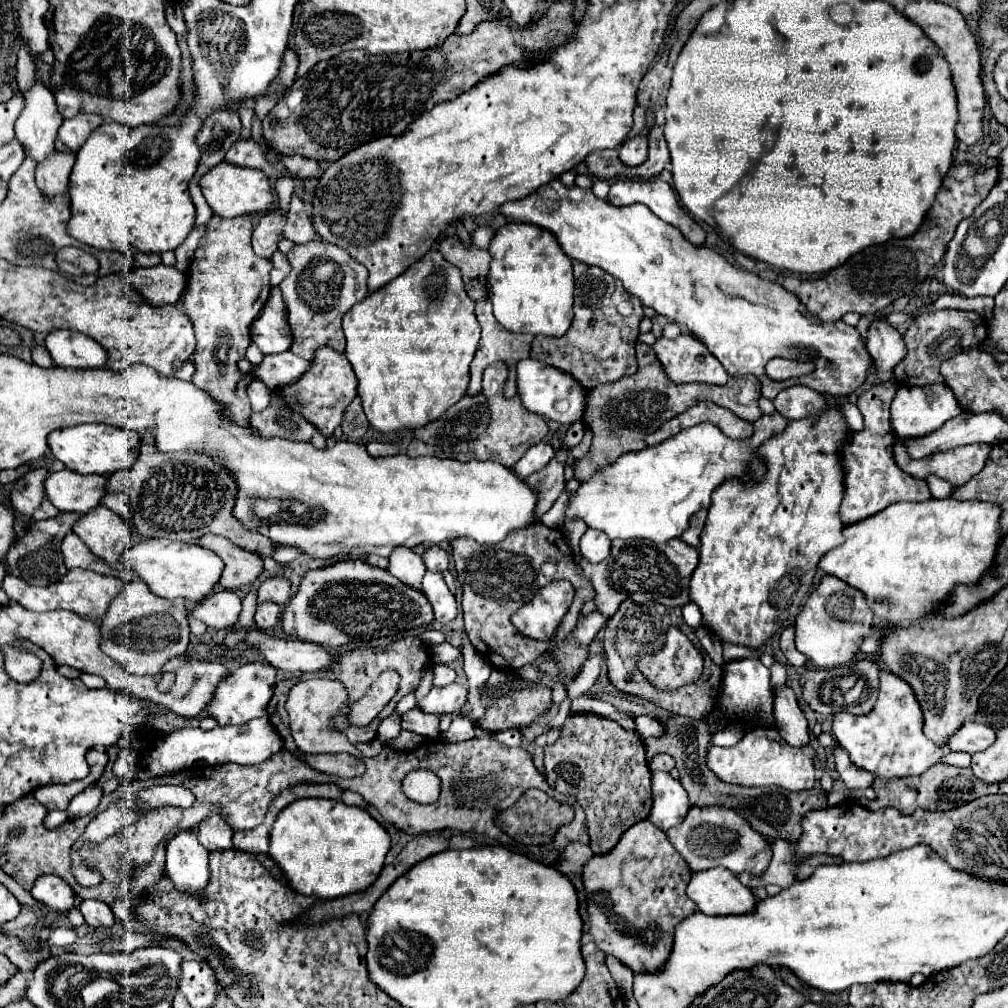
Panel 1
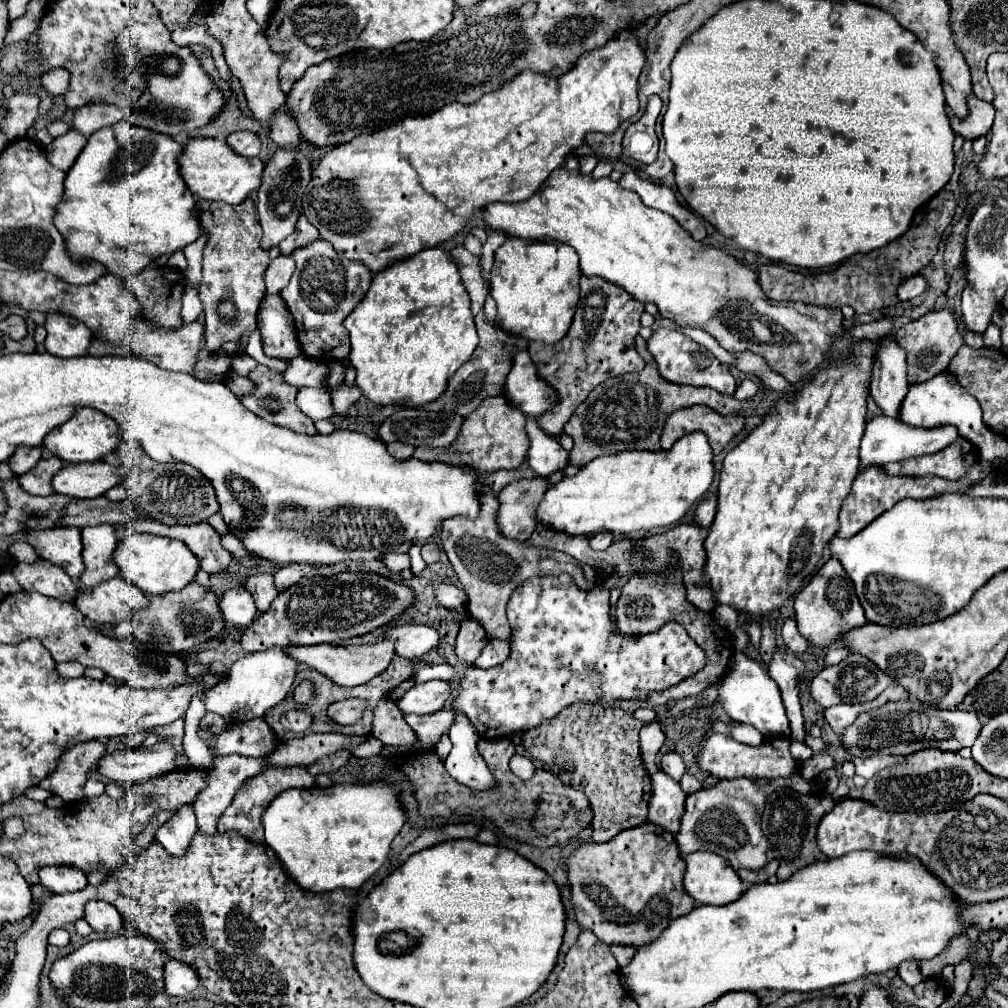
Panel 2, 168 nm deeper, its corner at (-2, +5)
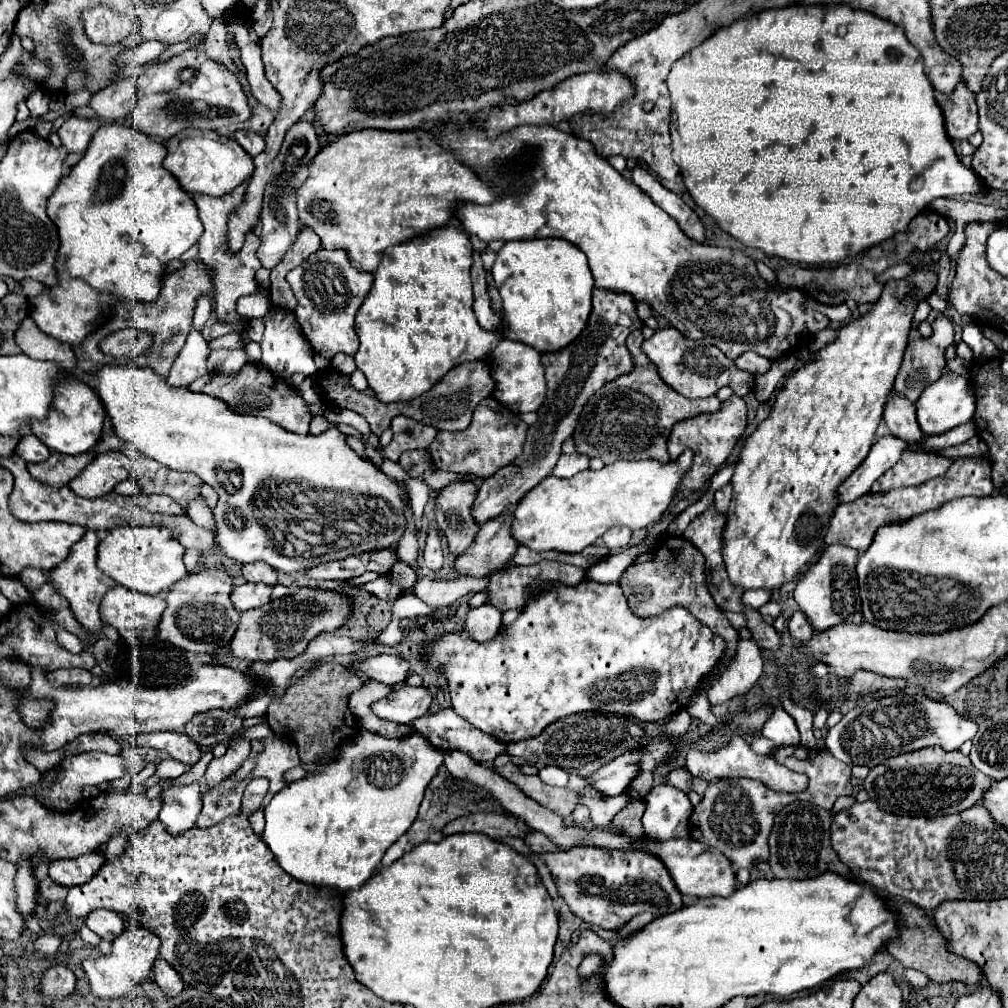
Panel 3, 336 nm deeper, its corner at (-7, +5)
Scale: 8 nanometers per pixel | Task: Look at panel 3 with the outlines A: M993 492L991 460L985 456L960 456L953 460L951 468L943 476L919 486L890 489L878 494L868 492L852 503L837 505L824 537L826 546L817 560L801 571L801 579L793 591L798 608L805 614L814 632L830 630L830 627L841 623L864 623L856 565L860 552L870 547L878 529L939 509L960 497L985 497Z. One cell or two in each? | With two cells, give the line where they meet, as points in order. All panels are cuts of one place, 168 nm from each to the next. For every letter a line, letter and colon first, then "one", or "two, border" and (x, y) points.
A: two, border (826, 544), (841, 543), (859, 552)

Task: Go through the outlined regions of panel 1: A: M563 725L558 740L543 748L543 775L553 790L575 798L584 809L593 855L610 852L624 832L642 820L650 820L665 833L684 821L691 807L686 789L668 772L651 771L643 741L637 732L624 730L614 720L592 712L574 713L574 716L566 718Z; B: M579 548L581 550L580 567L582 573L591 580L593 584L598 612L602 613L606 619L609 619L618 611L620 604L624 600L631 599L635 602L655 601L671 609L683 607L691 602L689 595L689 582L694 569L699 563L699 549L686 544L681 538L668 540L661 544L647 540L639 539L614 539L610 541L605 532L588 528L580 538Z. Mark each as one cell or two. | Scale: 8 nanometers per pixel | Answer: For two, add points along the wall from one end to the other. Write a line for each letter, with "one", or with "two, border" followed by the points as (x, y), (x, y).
A: two, border (651, 771), (651, 806), (646, 816), (647, 818)
B: two, border (611, 541), (608, 555), (605, 558), (592, 562), (582, 556)

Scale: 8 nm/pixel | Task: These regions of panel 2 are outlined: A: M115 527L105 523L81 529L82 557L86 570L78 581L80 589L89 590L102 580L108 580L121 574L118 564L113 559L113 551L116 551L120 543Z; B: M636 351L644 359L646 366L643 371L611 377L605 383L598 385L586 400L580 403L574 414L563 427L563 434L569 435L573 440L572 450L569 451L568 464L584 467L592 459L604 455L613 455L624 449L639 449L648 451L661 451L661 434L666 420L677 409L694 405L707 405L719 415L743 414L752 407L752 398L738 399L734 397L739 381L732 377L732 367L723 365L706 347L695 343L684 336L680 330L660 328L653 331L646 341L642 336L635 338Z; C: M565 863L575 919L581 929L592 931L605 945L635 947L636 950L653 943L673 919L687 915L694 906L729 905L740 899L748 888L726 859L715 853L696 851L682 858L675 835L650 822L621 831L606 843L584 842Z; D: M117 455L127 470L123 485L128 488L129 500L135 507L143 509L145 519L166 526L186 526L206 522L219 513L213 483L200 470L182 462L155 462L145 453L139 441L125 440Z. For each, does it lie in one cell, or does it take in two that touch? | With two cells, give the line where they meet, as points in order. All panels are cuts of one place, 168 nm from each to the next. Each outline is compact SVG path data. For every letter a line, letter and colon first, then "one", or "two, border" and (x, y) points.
A: one
B: two, border (647, 341), (647, 350), (653, 357), (659, 374), (670, 382), (710, 386), (732, 395)
C: two, border (683, 857), (685, 863), (683, 875), (684, 889), (698, 904)
D: one

